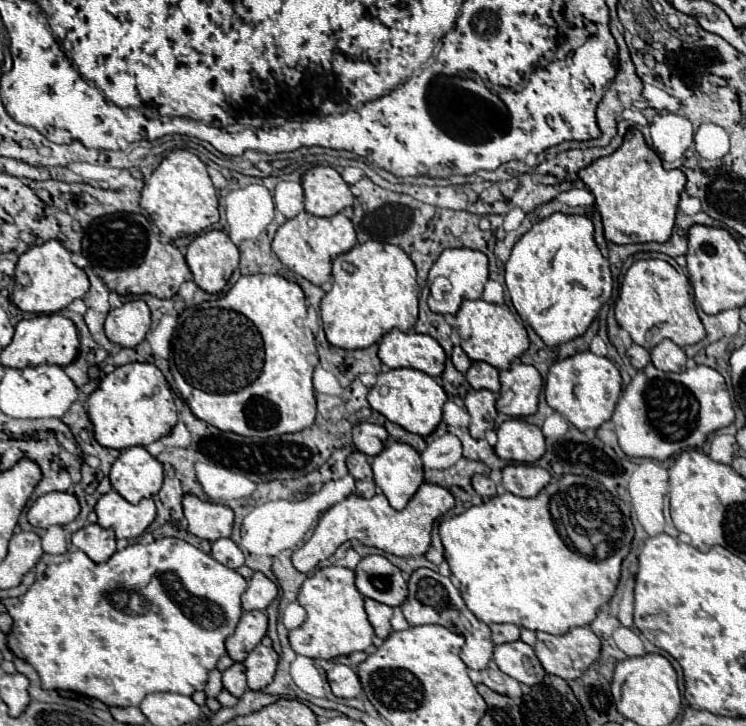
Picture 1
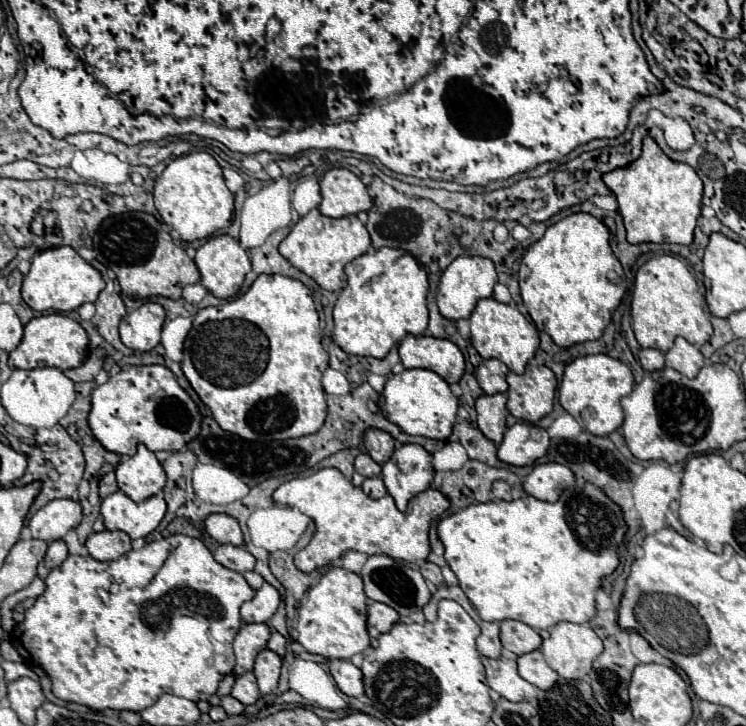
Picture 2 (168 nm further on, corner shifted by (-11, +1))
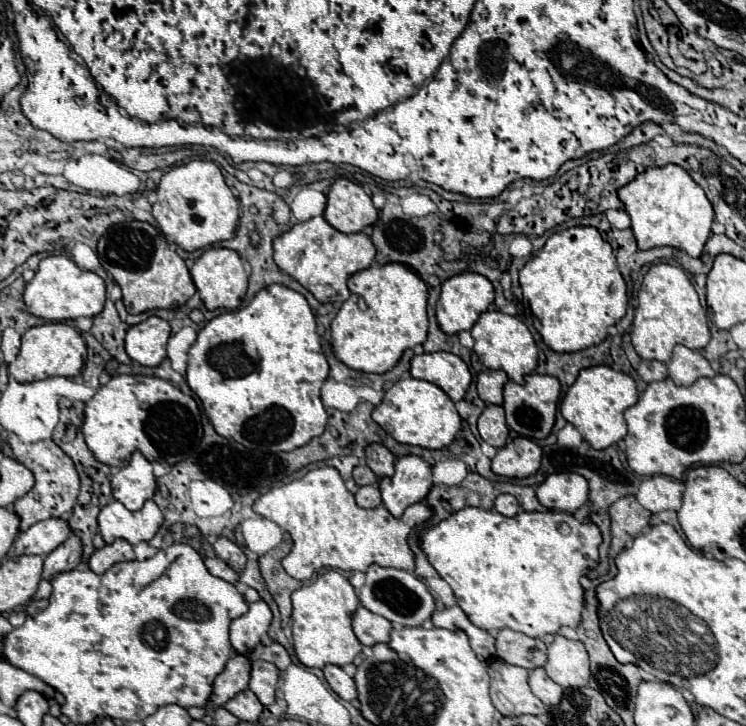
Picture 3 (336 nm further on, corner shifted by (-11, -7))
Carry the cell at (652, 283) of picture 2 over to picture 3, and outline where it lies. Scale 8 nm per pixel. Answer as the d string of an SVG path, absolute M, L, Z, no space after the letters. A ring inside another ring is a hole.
M669 263L653 265L643 277L637 301L639 305L635 309L630 336L641 359L657 359L661 363L669 363L673 345L681 343L689 349L703 349L709 343L707 313L699 303L695 287L681 267Z

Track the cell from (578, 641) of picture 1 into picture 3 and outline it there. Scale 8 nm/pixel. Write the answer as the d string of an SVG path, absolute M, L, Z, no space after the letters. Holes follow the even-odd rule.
M555 635L555 641L549 645L545 671L547 671L547 675L549 675L555 683L559 683L563 688L577 689L583 687L583 685L587 685L592 678L589 657L587 657L587 651L583 649L583 643L581 643L581 641L567 639L567 637L563 637L563 635Z

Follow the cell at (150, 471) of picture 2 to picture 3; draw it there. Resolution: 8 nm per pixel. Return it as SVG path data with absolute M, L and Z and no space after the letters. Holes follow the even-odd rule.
M133 453L131 463L113 475L111 489L113 497L121 501L129 511L139 511L143 503L153 499L157 491L153 465L141 453Z

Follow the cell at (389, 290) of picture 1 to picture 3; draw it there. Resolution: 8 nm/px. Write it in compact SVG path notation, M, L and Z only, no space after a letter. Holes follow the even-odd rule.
M401 263L371 265L349 277L349 291L351 297L331 323L333 353L347 367L365 373L387 373L405 349L427 340L428 287L413 269Z

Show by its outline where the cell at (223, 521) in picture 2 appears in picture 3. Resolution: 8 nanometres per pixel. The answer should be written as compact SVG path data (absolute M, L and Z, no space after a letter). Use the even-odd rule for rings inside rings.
M217 537L217 541L213 543L213 549L215 549L215 555L219 559L227 561L233 569L237 569L237 571L243 571L245 569L247 557L245 557L243 549L237 543L229 541L227 537Z

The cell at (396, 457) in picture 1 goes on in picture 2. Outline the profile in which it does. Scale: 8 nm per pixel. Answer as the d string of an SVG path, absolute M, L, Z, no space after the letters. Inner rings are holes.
M399 445L393 453L393 457L383 465L383 481L387 487L387 493L395 499L397 509L403 511L407 507L407 501L415 497L417 493L425 491L433 483L433 465L431 465L431 455L421 447L421 445Z

